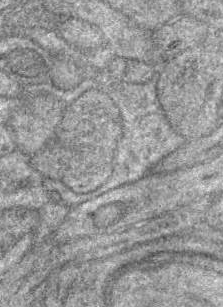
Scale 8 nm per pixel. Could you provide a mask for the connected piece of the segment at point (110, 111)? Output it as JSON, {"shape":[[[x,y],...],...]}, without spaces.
{"shape":[[[89,89],[66,106],[53,136],[30,158],[30,165],[44,178],[61,181],[76,193],[88,193],[104,184],[112,172],[112,160],[122,136],[118,107],[104,92]]]}

